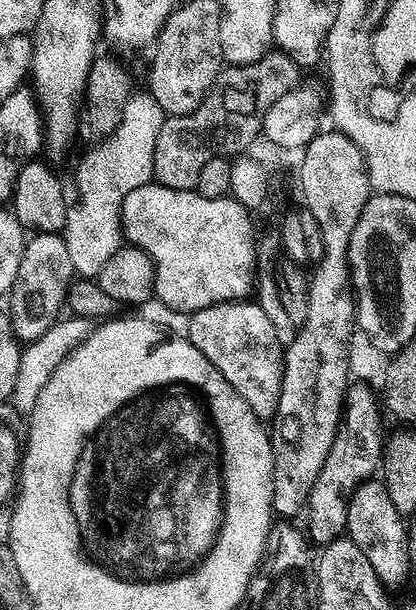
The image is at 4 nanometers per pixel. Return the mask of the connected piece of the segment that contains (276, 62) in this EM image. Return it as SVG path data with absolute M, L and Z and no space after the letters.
M270 51L259 62L250 65L229 65L222 68L216 83L209 88L209 93L187 115L178 117L166 116L163 127L159 131L159 139L155 139L155 167L153 181L172 189L196 190L199 183L199 171L210 159L216 157L232 158L241 155L256 137L262 136L261 124L267 111L275 103L275 99L283 99L287 91L291 91L302 80L302 70L291 60L288 53Z

